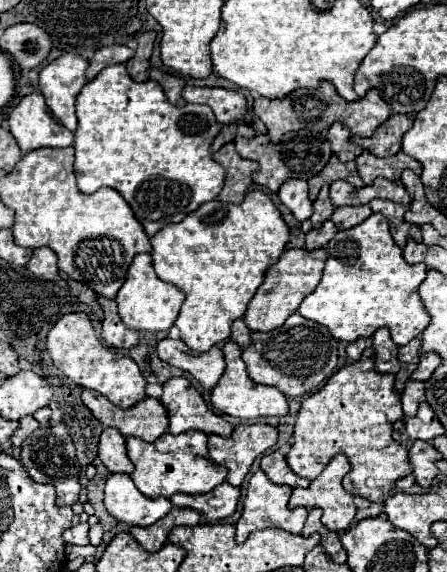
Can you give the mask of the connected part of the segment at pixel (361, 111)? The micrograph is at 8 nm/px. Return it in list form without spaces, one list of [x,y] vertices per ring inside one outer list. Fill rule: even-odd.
[[[322,82],[318,88],[300,88],[296,92],[290,92],[288,96],[284,96],[282,100],[274,100],[274,98],[258,98],[252,106],[254,114],[266,124],[268,128],[268,136],[270,142],[278,142],[282,138],[282,134],[290,132],[290,130],[312,130],[312,132],[320,132],[330,128],[334,122],[344,124],[352,136],[372,136],[372,132],[390,116],[390,108],[388,104],[380,98],[380,94],[376,90],[368,90],[364,98],[358,98],[354,102],[346,102],[344,98],[338,96],[338,92],[334,90],[332,84]]]

